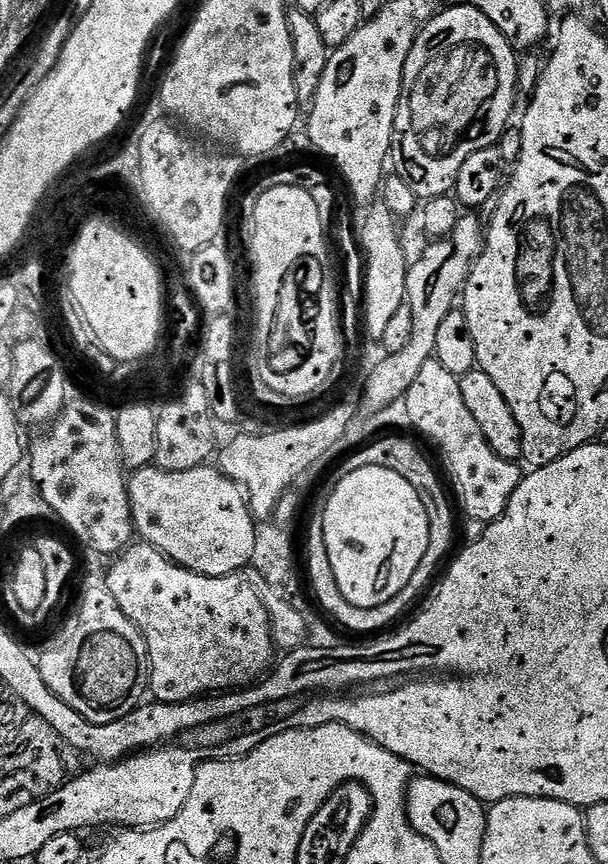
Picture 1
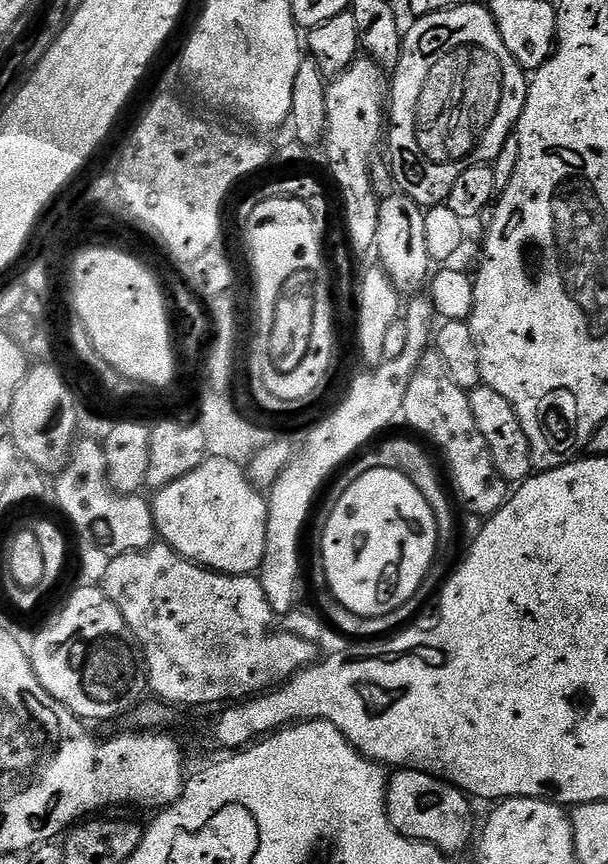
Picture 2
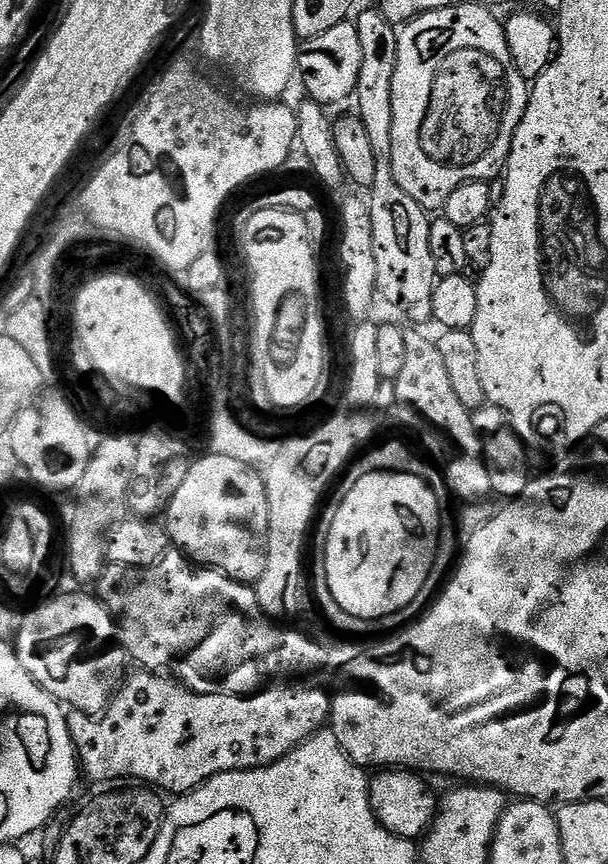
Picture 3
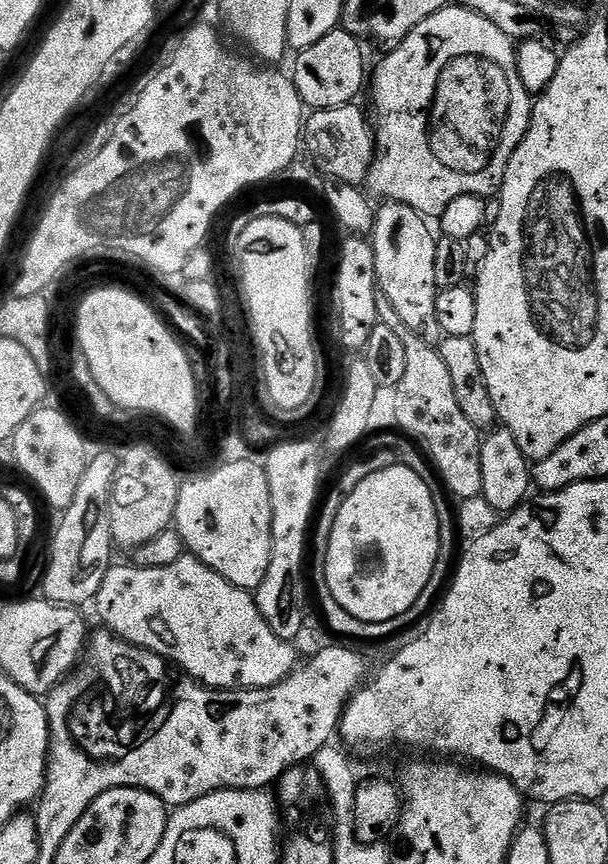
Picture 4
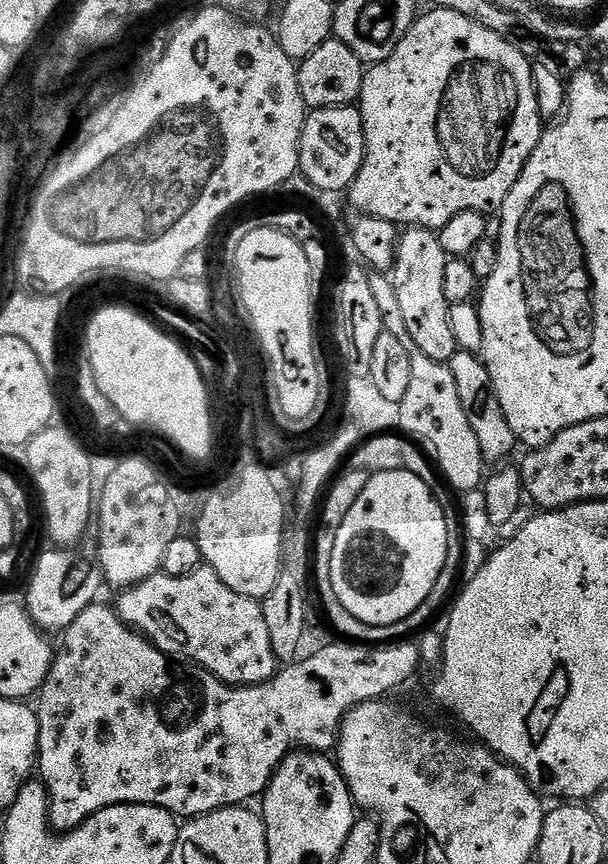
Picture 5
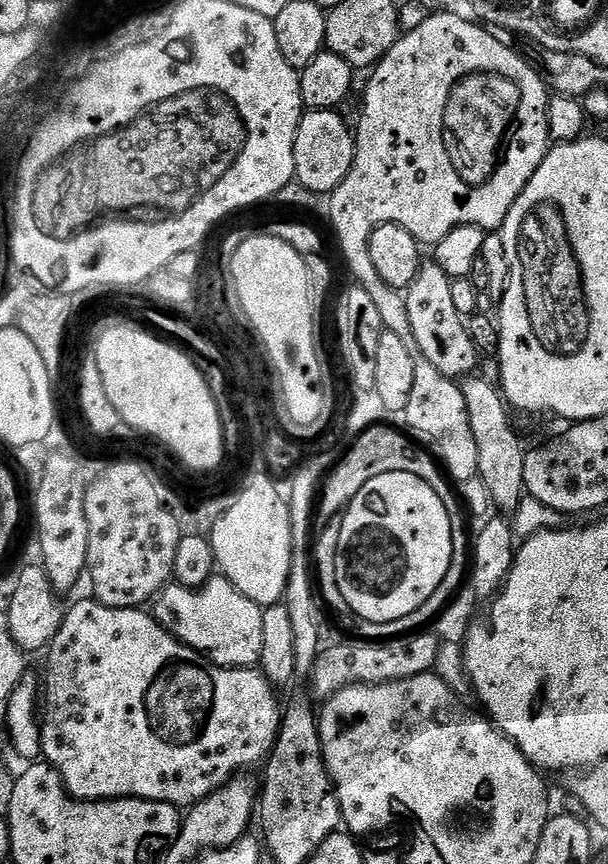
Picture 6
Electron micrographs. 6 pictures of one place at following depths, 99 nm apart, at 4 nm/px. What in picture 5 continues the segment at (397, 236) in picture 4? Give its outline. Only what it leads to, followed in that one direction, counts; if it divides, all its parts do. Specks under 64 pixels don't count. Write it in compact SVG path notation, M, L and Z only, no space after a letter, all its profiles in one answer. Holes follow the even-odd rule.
M405 227L396 243L396 261L390 273L394 294L398 294L398 307L410 330L410 338L426 354L426 358L448 359L458 347L451 329L450 305L445 293L446 262L450 257L442 250L440 237L427 228Z

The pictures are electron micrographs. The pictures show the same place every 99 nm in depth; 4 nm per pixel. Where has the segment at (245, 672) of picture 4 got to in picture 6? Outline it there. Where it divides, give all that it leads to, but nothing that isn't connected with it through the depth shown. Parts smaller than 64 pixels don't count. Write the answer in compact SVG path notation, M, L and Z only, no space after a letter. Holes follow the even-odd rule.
M213 574L201 588L187 588L173 582L159 592L150 611L175 640L182 641L187 648L192 648L200 656L205 656L212 664L223 668L256 668L259 665L262 654L264 608L246 598L246 594L239 592L224 576Z

